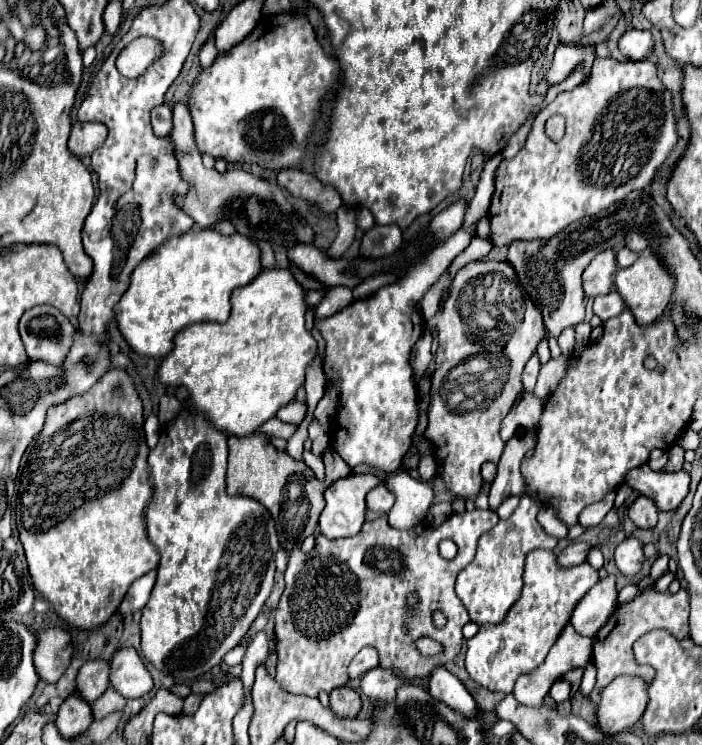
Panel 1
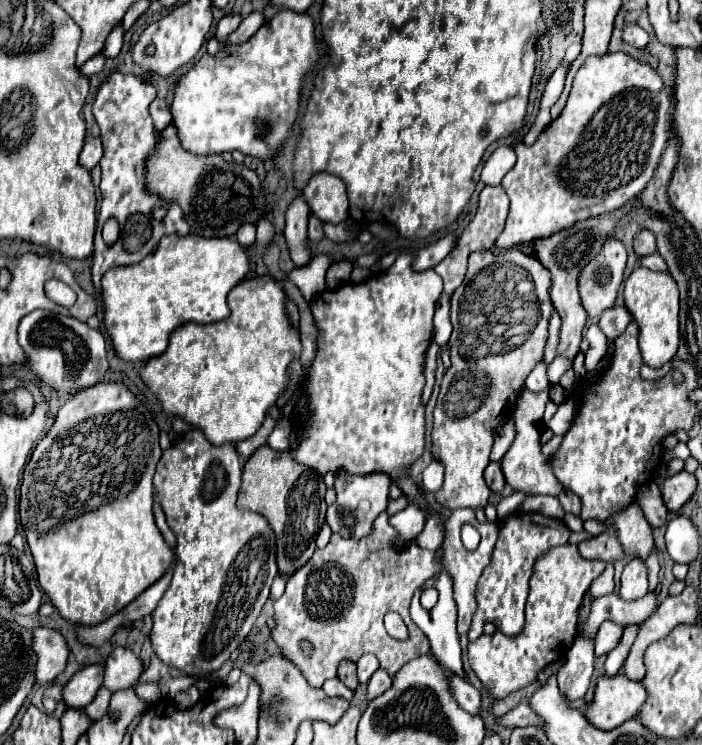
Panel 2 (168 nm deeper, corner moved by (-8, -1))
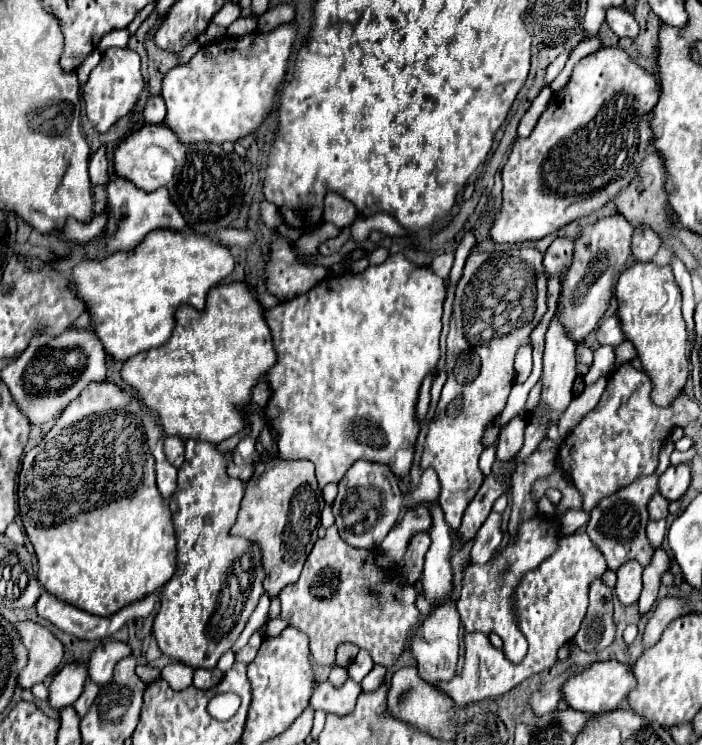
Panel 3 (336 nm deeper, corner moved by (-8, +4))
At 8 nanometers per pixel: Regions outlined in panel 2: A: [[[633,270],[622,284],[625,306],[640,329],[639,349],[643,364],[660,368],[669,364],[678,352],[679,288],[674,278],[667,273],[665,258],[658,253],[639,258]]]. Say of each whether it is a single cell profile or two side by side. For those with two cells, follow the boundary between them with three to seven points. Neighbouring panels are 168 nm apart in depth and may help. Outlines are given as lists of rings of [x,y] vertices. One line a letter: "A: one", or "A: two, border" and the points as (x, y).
A: two, border (638, 265), (652, 269), (666, 272)

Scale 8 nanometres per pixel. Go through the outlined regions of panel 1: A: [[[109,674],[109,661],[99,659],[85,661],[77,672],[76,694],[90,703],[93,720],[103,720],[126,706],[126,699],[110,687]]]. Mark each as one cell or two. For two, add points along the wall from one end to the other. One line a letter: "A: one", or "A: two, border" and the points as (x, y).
A: two, border (109, 686), (102, 695), (90, 703)

